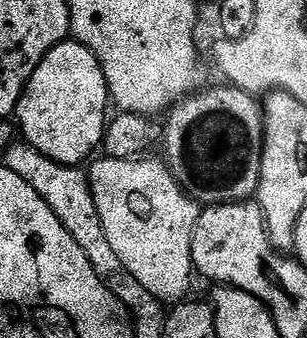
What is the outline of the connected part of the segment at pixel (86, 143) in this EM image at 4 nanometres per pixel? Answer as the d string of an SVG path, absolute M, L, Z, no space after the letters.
M67 38L45 56L26 83L18 103L17 127L21 139L40 154L61 164L82 166L95 155L98 143L103 143L108 125L106 104L110 103L110 88L100 62L92 50Z

